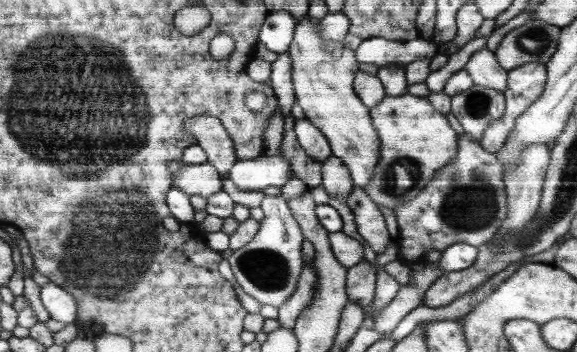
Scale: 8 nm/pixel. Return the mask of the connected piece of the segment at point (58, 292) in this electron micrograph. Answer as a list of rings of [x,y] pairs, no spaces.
[[[51,281],[42,287],[41,299],[51,314],[51,318],[59,319],[69,324],[76,323],[79,319],[79,302],[59,284]]]

